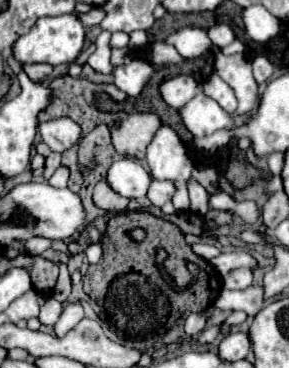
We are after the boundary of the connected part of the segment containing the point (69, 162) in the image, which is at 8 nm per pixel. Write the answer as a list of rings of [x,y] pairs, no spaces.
[[[73,145],[67,153],[63,153],[63,163],[61,163],[61,165],[71,171],[71,177],[73,177],[73,173],[77,173],[77,171],[75,171],[75,167],[77,167],[77,163],[79,163],[79,161],[77,161],[77,149],[79,149],[79,145]]]

